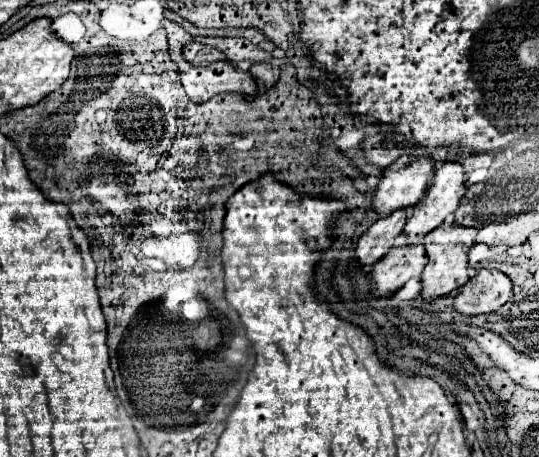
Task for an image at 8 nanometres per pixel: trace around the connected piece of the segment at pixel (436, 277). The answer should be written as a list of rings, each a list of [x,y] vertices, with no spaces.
[[[442,224],[422,238],[422,244],[428,254],[428,264],[420,276],[424,282],[424,290],[422,290],[424,300],[434,300],[436,296],[456,292],[460,286],[464,286],[468,282],[468,278],[470,278],[466,272],[468,252],[474,246],[476,234],[478,234],[476,228],[468,228],[468,226],[460,226],[460,224]]]

